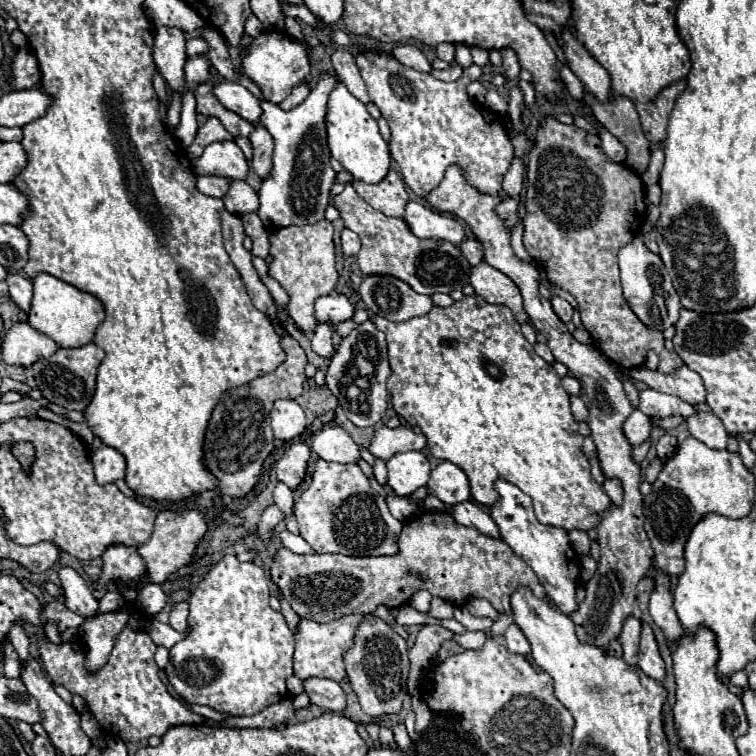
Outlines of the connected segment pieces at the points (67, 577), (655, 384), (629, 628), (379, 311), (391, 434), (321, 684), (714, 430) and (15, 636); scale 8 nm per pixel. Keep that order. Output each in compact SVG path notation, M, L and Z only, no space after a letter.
M60 568L58 574L64 588L64 604L86 620L94 618L98 614L98 600L88 590L86 580L72 568Z
M682 364L680 368L676 368L670 374L664 374L660 370L650 370L646 366L636 366L630 370L630 376L634 380L648 384L650 388L654 388L658 392L678 396L688 404L698 404L698 402L706 400L706 390L704 390L702 378L694 370L690 370L686 364Z
M628 616L624 620L624 626L622 626L622 632L618 636L618 642L622 644L622 650L624 650L624 660L628 664L638 664L638 642L640 642L640 630L642 630L642 622L634 616Z
M380 274L364 276L360 284L360 296L372 314L392 322L424 316L434 306L430 296L414 292L406 282L394 276Z
M382 426L376 430L376 436L368 450L378 458L388 460L398 452L424 450L424 448L426 448L426 436L422 432L414 432L408 426L398 426L394 430L388 426Z
M306 678L304 692L308 694L310 704L316 704L320 708L334 710L334 712L342 712L346 708L346 694L342 692L342 688L336 680Z
M696 412L686 418L686 424L688 424L690 434L696 440L704 442L708 448L716 448L716 450L726 448L728 432L722 420L714 412Z
M12 626L12 632L8 634L8 640L12 642L14 650L18 652L18 656L22 660L28 660L28 648L30 648L30 638L28 634L24 632L22 626Z

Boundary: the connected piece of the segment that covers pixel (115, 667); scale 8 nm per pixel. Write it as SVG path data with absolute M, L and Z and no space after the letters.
M126 626L116 638L116 646L110 654L108 664L96 674L86 672L86 650L82 646L78 648L78 642L54 646L48 642L46 636L38 636L38 642L40 658L52 682L62 684L74 694L80 694L86 700L88 710L94 714L94 718L100 722L102 730L108 736L120 736L126 742L138 742L150 736L164 736L170 726L204 722L200 714L186 710L168 694L154 662L156 644L144 630L134 632L130 626Z

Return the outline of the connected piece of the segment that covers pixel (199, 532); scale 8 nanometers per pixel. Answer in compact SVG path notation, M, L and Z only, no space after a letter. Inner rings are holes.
M188 508L188 510L162 510L156 518L156 526L152 532L152 538L138 548L140 556L146 560L148 564L148 584L162 584L172 572L176 572L178 568L182 568L184 564L192 562L196 548L200 544L200 540L204 538L208 530L206 524L206 516L196 510L196 508Z

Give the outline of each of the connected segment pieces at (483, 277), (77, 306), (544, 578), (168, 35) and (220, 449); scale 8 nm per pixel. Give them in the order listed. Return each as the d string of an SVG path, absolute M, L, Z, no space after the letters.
M484 260L472 268L470 274L470 284L474 286L476 294L486 298L486 302L490 304L504 304L512 310L514 318L524 324L528 322L528 314L522 308L522 294L518 290L518 286L500 270L492 268L490 264L486 264Z
M38 274L34 280L34 298L28 312L28 322L34 330L52 338L60 348L80 348L92 342L96 328L104 320L102 304L88 292L82 292L50 274Z
M496 480L494 490L498 492L498 500L492 506L488 506L488 510L492 520L498 524L502 540L514 550L518 558L522 558L536 572L542 586L546 588L546 594L554 600L556 608L564 614L572 614L578 606L574 594L580 576L580 562L578 554L574 552L568 540L568 532L564 528L546 526L538 522L538 518L534 516L532 500L524 492L520 492L520 488L516 488L514 484L506 480Z
M156 28L154 32L154 62L158 72L174 94L184 96L184 64L188 60L184 50L184 34L180 28Z
M284 336L280 344L286 352L284 364L280 364L274 372L264 374L240 388L228 390L216 404L206 430L202 462L206 470L218 478L218 486L214 490L204 490L196 494L196 498L208 502L216 502L222 496L244 498L258 484L264 460L274 450L274 434L270 428L272 404L276 398L298 398L306 382L306 354L300 344L292 336Z

